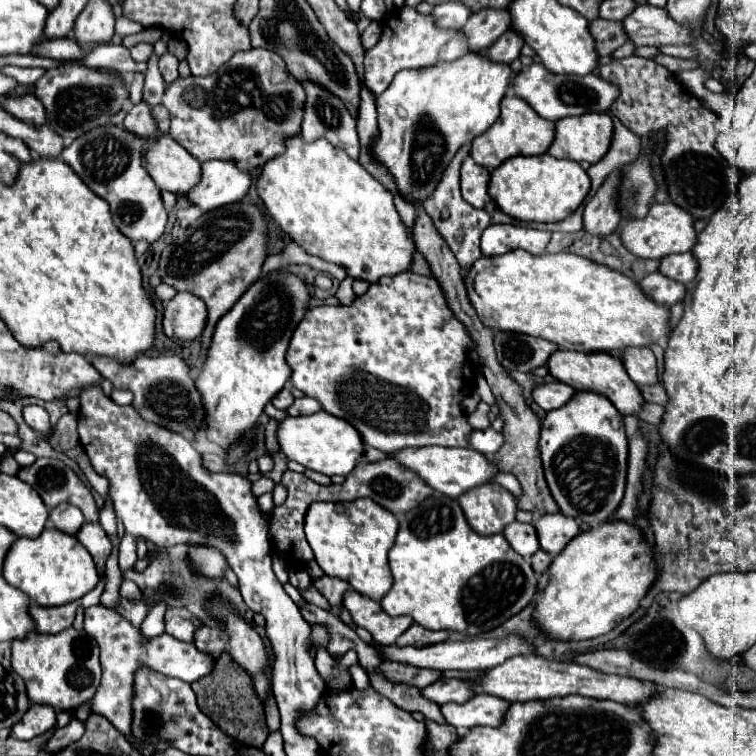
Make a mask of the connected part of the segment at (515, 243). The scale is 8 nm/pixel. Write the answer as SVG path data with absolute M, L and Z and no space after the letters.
M491 225L483 231L481 251L485 257L503 255L511 249L525 249L533 255L541 255L549 239L549 231L537 231L519 225Z

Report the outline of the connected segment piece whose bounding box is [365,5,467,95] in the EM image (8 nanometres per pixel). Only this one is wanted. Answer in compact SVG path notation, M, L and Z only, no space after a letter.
M401 7L395 17L387 17L381 27L381 37L375 47L365 53L365 85L375 93L383 93L393 75L401 69L415 69L415 67L429 67L437 61L455 61L463 53L467 53L467 37L463 31L439 29L435 27L433 15L421 15L413 7Z

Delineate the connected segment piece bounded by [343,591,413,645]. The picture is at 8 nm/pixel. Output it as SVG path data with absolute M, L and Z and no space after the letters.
M347 591L343 597L343 605L349 609L353 621L359 627L365 627L377 643L383 645L393 645L395 639L411 627L413 619L411 617L391 617L383 613L381 605L373 599L367 599L365 595L359 595L357 591Z

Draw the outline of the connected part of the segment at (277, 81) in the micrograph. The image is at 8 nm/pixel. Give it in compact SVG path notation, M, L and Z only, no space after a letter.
M255 49L237 51L233 59L223 63L213 77L177 77L163 95L163 105L171 113L171 129L169 135L183 145L193 157L201 163L207 159L235 159L241 169L255 169L267 159L281 155L285 149L285 141L299 135L299 127L303 123L303 103L305 91L301 83L287 71L287 65L275 51Z

